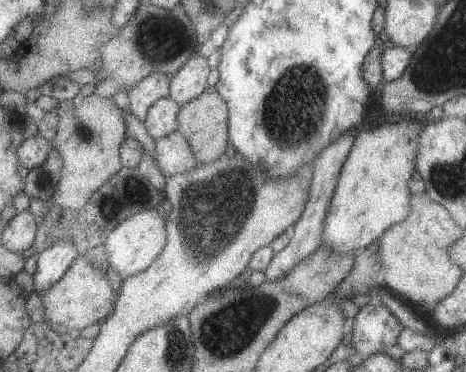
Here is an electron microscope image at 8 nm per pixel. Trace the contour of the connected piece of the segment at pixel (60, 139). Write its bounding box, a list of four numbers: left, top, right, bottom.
[47,90,129,210]

